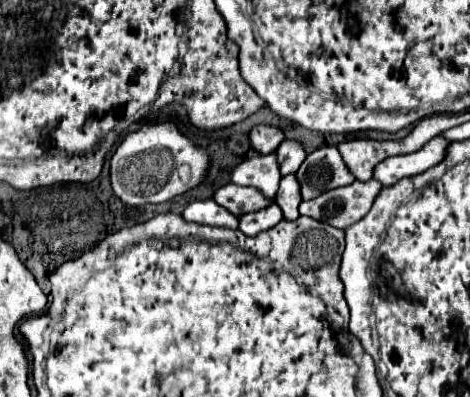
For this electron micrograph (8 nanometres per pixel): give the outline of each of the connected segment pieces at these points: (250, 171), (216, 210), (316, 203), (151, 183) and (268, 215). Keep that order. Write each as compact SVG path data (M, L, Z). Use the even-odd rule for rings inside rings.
M276 153L246 159L232 171L232 181L236 185L256 187L270 199L276 195L280 179L282 179L282 175L278 173Z
M214 199L190 203L190 205L184 209L182 217L184 217L186 221L194 221L194 223L200 223L200 225L238 229L238 215L232 215L232 213L226 211L222 205L218 205Z
M370 179L366 183L354 181L346 187L326 191L312 201L302 201L300 215L314 217L338 229L348 229L370 211L382 187L384 185L376 179Z
M150 123L134 133L128 133L118 145L110 159L110 183L116 197L128 205L164 203L200 185L206 179L208 169L208 153L200 151L200 147L196 147L194 141L188 139L174 123ZM182 167L190 169L190 181L182 181Z
M274 203L266 207L266 211L256 211L256 213L246 213L240 217L240 231L248 237L254 237L266 229L272 229L284 219L282 209Z

